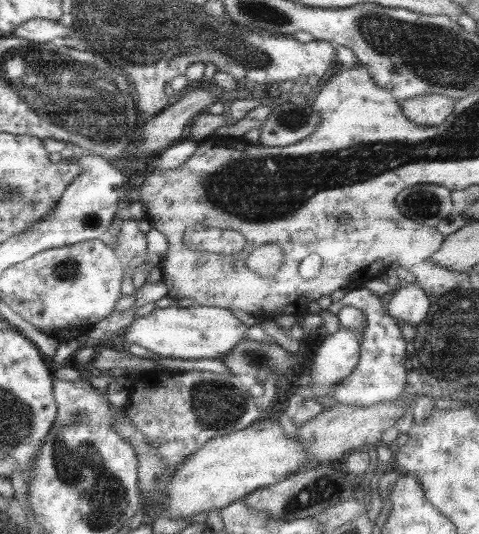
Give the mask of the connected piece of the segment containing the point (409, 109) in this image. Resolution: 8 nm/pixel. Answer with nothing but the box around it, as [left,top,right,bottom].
[400,95,454,127]

